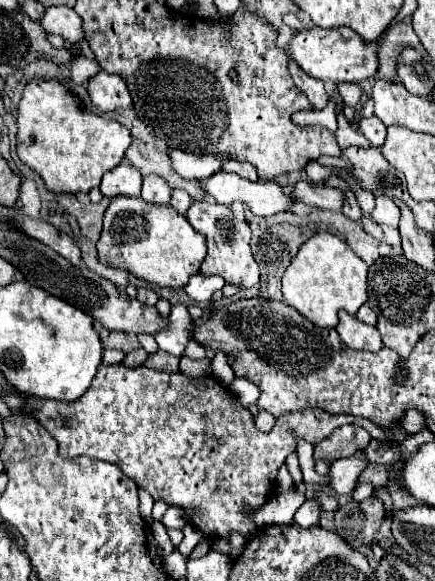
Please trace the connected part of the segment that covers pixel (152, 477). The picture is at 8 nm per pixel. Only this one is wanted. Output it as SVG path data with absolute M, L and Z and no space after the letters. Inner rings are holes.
M101 364L101 366L99 366L99 372L97 372L97 376L95 376L95 384L91 384L91 388L89 388L79 400L75 400L75 402L67 403L57 400L39 400L39 398L27 396L27 394L23 394L23 398L25 398L23 412L25 412L25 414L31 414L35 420L39 418L39 422L47 428L47 432L51 432L51 436L53 436L53 432L55 432L55 440L57 440L57 444L59 444L59 456L61 456L61 458L89 456L89 458L103 460L103 462L109 462L109 464L119 466L129 478L135 480L135 484L137 484L139 488L147 490L147 492L153 496L153 500L163 500L163 502L167 502L169 506L179 506L179 508L185 512L185 520L187 520L191 526L199 528L206 537L219 536L219 538L229 538L231 532L239 532L239 534L243 534L243 536L249 536L249 534L252 534L256 530L255 525L245 516L245 512L247 512L247 510L257 510L257 508L261 508L261 506L269 500L269 494L273 494L273 490L277 488L277 470L279 470L279 466L281 466L281 464L285 462L285 458L297 448L295 438L303 438L303 440L307 440L307 442L311 442L311 444L314 445L317 444L317 442L321 442L323 438L331 436L331 432L333 432L335 428L343 426L343 424L361 426L361 428L365 428L375 440L387 440L387 438L389 438L389 440L393 440L393 442L401 442L401 440L405 440L405 438L409 436L401 426L395 426L395 428L385 430L385 428L379 428L379 426L371 424L367 418L357 418L357 416L347 416L347 414L331 416L331 414L327 414L327 412L319 412L319 408L313 408L313 410L309 408L307 412L295 412L295 414L279 416L277 422L275 422L275 426L273 426L273 430L265 434L265 432L259 432L259 430L255 428L255 422L253 422L251 412L249 412L247 408L243 408L241 402L235 398L235 394L233 394L229 388L225 388L221 382L217 382L215 376L209 374L209 376L201 376L201 378L191 378L191 376L187 376L187 374L183 374L183 372L173 372L173 374L169 374L169 372L157 372L157 370L151 370L151 368L145 368L145 366L127 368L127 366L123 366L123 364L115 364L115 366L103 366L103 364Z

